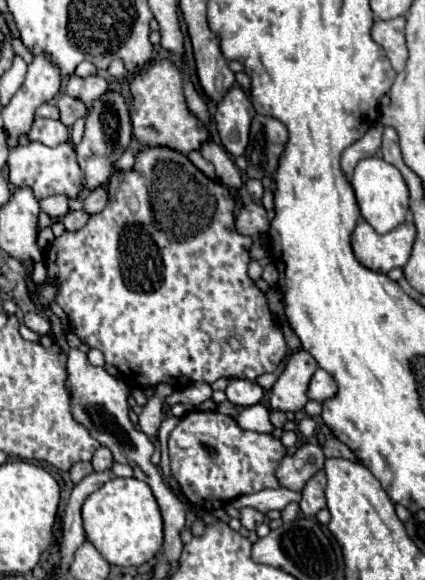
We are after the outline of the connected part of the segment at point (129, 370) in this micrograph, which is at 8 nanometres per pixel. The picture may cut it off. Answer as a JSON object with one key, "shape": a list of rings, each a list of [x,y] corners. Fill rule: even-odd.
{"shape":[[[144,146],[136,154],[134,168],[138,170],[118,170],[110,176],[108,180],[108,204],[100,214],[90,216],[88,224],[78,230],[76,234],[62,234],[56,238],[48,252],[46,252],[46,268],[48,268],[48,278],[58,282],[60,292],[58,292],[58,306],[68,314],[72,332],[86,342],[90,348],[98,348],[106,362],[116,366],[120,370],[120,376],[126,378],[130,384],[136,388],[148,388],[148,386],[158,386],[160,382],[170,384],[172,388],[180,390],[186,388],[190,382],[206,382],[212,384],[218,378],[246,378],[246,380],[256,380],[260,374],[274,372],[278,364],[284,360],[288,348],[280,330],[280,324],[272,316],[268,308],[266,296],[258,290],[258,286],[250,280],[246,274],[248,262],[250,262],[250,246],[252,238],[250,236],[240,236],[234,228],[234,198],[230,190],[204,176],[182,152],[164,148],[164,146]]]}

